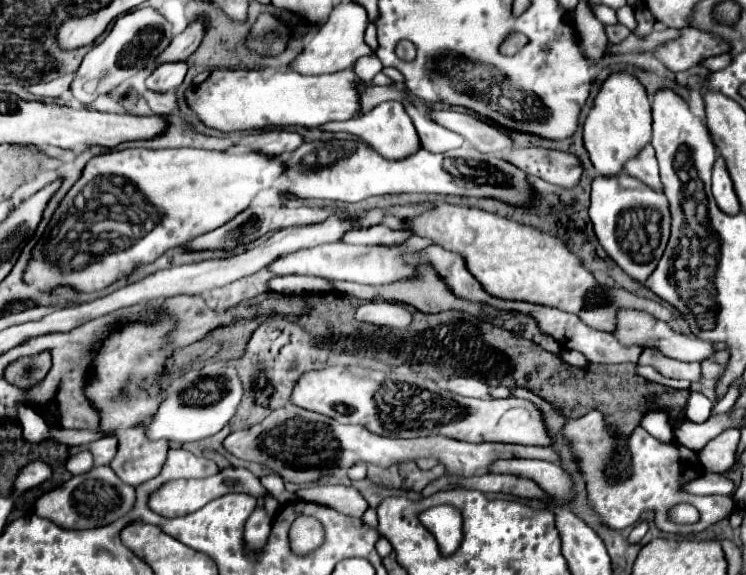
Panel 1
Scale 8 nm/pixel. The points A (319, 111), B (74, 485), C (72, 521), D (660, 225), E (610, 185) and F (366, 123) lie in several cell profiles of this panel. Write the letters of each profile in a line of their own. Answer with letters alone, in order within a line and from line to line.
A
B C
D E
F

